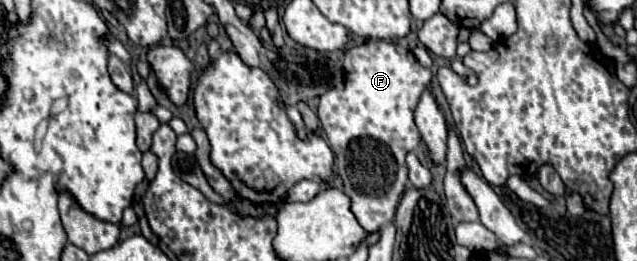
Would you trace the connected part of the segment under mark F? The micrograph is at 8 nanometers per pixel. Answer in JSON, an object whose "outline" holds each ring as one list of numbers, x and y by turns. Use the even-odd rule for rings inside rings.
{"outline":[[367,40,361,46,351,48,345,54,343,68,347,80,343,88,333,88,321,96,319,120,327,134,329,146,335,154,335,164,343,180,343,192,351,198,351,212,367,234,379,230,381,224,393,222,397,202,407,186,407,164,405,152,411,152,419,142,419,130,413,122,413,110,419,102,421,92,429,86,431,72,423,68,411,50,383,40]]}

